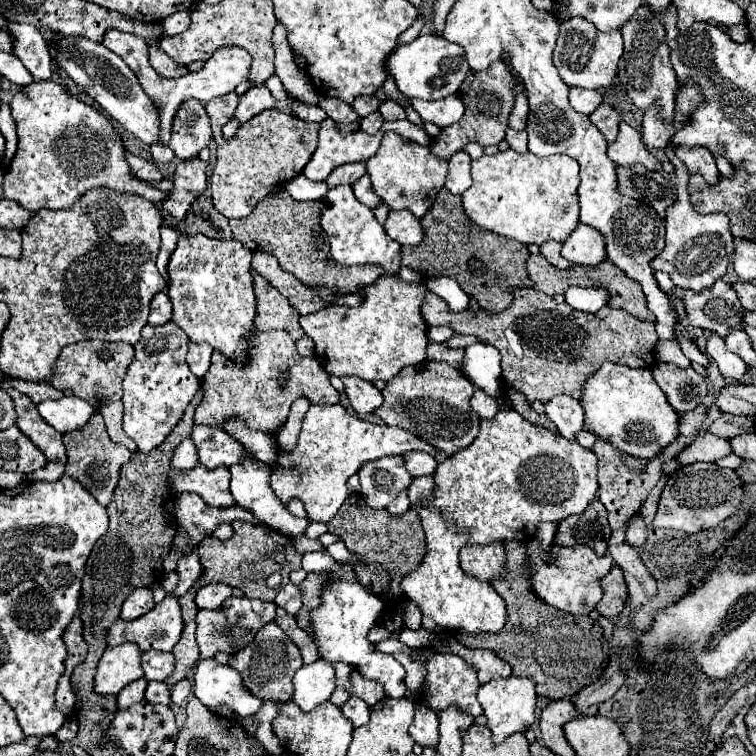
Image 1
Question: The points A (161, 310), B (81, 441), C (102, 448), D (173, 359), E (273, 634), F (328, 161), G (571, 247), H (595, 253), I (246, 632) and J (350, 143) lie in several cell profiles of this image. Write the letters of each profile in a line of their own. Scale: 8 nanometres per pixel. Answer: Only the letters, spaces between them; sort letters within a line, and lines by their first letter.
A
B C
D
E
F J
G H
I

